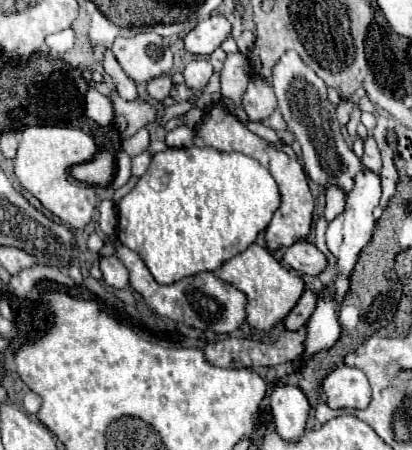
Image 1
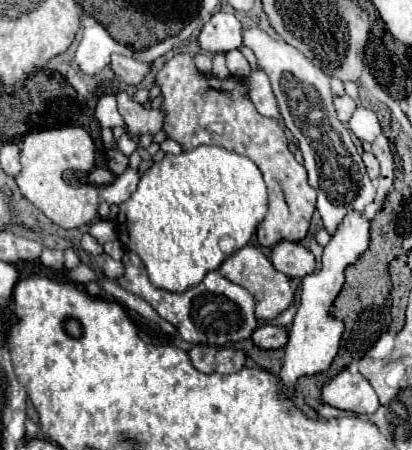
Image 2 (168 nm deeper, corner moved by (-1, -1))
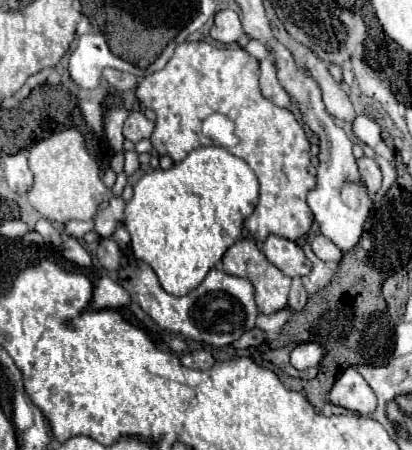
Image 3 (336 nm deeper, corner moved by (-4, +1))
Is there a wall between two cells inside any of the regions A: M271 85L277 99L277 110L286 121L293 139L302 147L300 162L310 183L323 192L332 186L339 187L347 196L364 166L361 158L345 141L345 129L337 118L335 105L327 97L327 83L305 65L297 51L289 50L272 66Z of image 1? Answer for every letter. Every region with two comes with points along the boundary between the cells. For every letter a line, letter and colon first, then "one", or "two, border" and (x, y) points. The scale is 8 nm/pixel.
A: one

